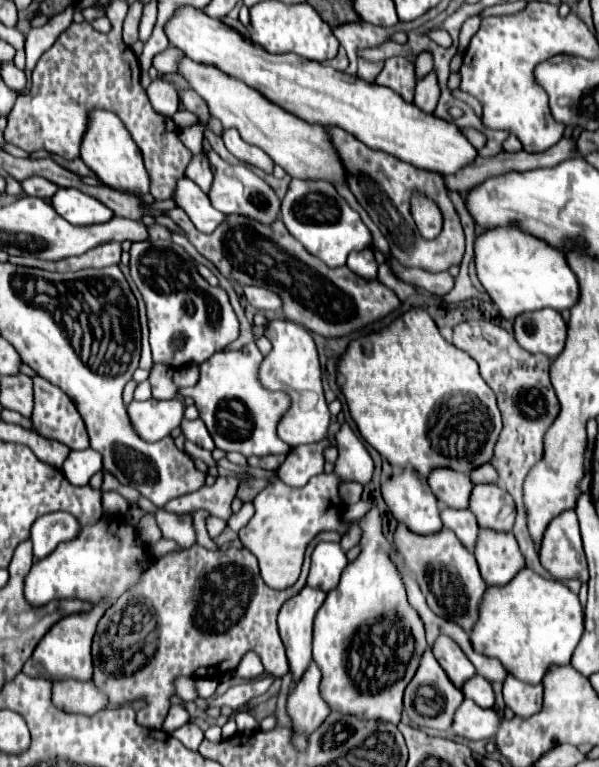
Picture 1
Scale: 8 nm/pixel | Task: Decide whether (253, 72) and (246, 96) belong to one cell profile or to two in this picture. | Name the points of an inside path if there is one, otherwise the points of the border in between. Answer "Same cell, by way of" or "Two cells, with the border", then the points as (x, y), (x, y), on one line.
Two cells, with the border (200, 62), (217, 66), (223, 72), (242, 80), (251, 88), (258, 90), (265, 98), (274, 102), (277, 106), (281, 106), (281, 108), (297, 116)

